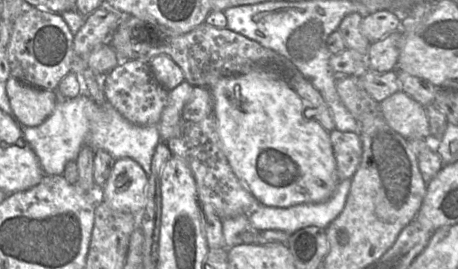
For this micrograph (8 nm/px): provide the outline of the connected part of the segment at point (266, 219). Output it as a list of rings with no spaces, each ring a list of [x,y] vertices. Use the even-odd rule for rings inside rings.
[[[351,178],[339,181],[333,195],[320,203],[285,208],[257,204],[248,214],[249,223],[257,231],[281,230],[290,235],[310,226],[326,229],[342,212],[350,187]]]

